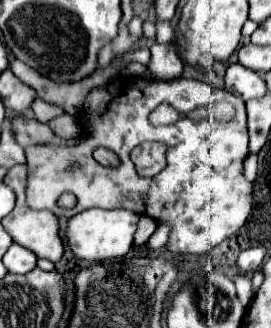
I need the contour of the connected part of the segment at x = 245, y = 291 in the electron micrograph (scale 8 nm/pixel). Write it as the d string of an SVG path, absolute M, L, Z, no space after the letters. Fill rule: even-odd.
M238 274L234 278L234 284L236 284L236 294L238 294L238 300L242 302L242 306L248 306L254 292L252 292L252 282L250 282L250 276L242 276Z

